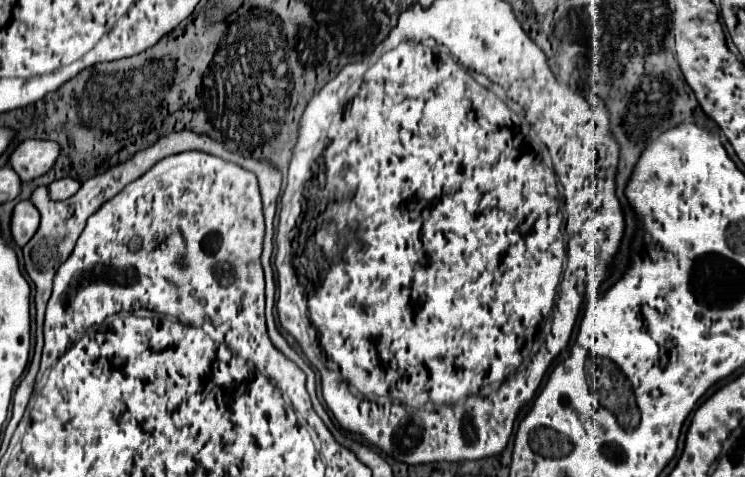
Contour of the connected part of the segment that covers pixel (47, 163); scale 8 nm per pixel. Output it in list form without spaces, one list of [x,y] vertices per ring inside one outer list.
[[[27,138],[21,144],[17,144],[7,164],[19,174],[23,182],[29,182],[35,176],[47,172],[47,168],[51,168],[57,156],[59,156],[59,144],[49,140]]]

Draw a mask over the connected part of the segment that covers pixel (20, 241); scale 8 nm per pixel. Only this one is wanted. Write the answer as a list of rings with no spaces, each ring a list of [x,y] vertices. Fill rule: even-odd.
[[[29,200],[19,202],[11,214],[11,238],[13,238],[13,242],[23,248],[31,240],[31,236],[35,234],[37,226],[39,226],[37,208]]]

